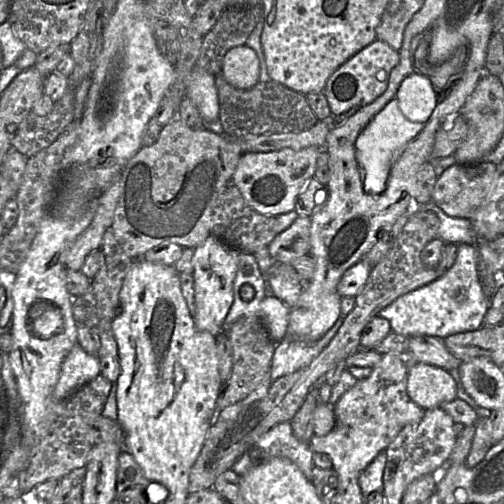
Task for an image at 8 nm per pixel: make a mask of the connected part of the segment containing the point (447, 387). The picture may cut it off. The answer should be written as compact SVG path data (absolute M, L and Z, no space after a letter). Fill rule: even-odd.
M415 362L409 370L407 393L424 410L458 398L457 383L449 371L422 362Z

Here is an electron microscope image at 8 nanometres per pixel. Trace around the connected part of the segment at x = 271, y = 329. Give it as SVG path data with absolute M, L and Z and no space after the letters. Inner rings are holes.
M266 296L260 303L260 319L275 343L288 336L289 314L290 308L274 296Z

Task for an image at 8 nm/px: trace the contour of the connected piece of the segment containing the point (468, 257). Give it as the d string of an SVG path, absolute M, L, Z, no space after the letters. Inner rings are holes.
M457 244L457 257L453 266L433 282L398 297L379 312L390 322L391 332L411 336L445 338L452 334L475 331L484 325L490 306L482 288L478 262L480 253L475 245Z

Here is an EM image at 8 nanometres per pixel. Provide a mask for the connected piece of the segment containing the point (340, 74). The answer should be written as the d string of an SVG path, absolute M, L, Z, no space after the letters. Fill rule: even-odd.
M376 39L342 64L327 80L324 95L333 117L344 114L354 107L364 107L387 89L392 69L399 63L399 51Z

